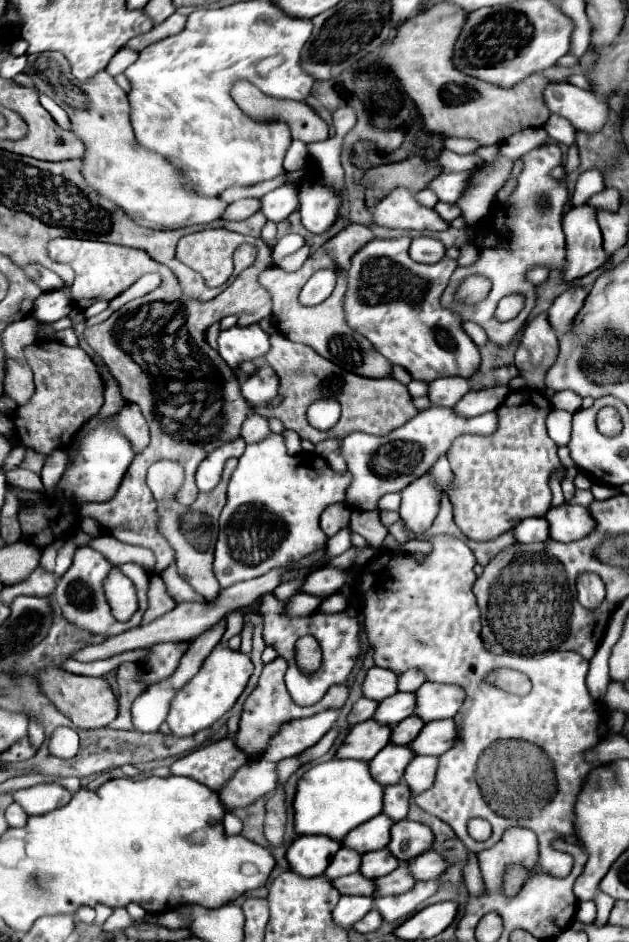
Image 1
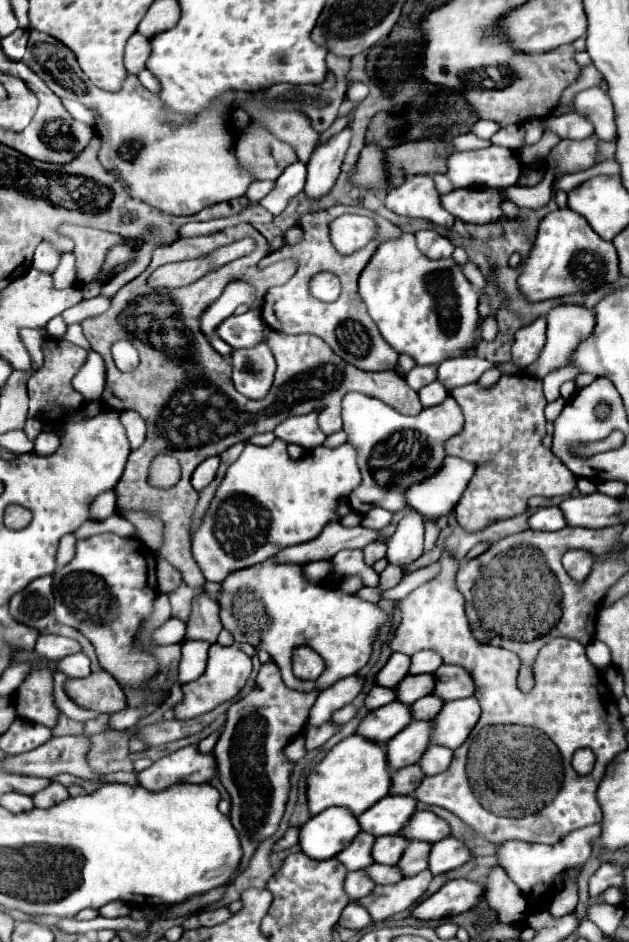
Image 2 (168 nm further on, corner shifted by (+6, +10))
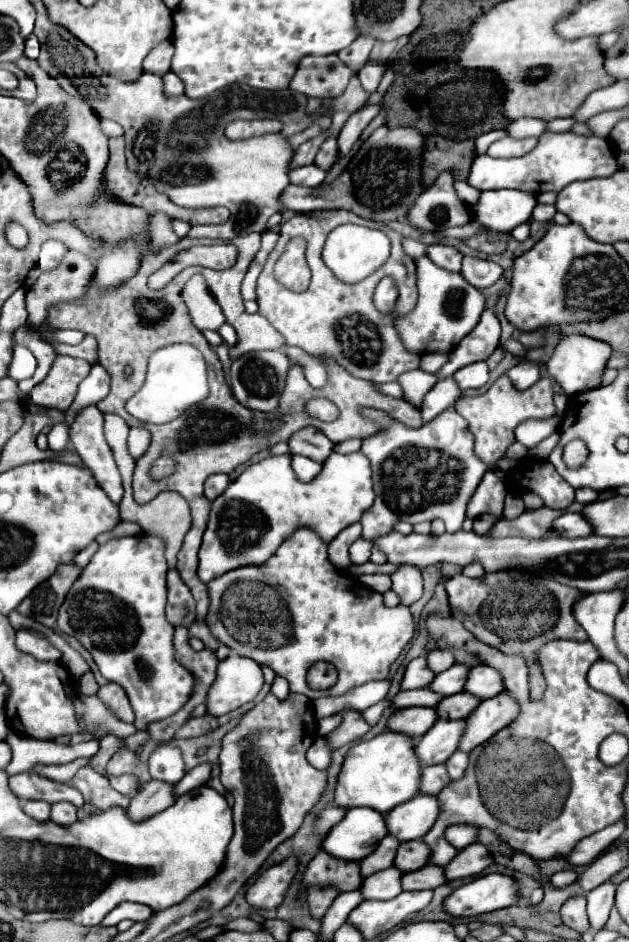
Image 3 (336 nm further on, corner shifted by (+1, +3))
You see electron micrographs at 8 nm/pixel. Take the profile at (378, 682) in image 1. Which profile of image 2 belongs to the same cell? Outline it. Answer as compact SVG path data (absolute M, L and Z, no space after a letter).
M391 654L391 658L387 660L387 664L377 672L375 676L375 682L379 686L385 686L385 688L395 688L397 682L401 682L407 674L407 668L411 664L411 658L405 656L405 654Z

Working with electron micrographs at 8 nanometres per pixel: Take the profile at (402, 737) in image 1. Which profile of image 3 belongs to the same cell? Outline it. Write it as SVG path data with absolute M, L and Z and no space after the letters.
M456 693L456 695L450 695L450 697L444 697L436 709L438 709L438 715L442 719L466 719L476 707L480 705L480 697L472 697L472 693Z

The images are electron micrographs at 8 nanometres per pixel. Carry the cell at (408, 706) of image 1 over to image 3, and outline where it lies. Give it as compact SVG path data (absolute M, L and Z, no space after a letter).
M454 663L450 669L436 675L436 679L428 685L432 691L442 695L454 695L464 689L464 677L468 677L468 669L464 663Z

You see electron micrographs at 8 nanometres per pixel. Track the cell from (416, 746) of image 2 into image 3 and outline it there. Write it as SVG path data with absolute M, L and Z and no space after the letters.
M456 719L456 721L436 721L432 729L428 729L418 745L416 745L416 755L424 765L436 765L436 763L446 763L448 757L458 749L460 737L464 735L466 721Z

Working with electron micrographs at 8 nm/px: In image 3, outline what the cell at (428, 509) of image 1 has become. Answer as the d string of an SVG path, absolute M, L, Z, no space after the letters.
M404 565L392 575L392 591L400 597L400 605L410 607L422 597L422 575L418 567Z

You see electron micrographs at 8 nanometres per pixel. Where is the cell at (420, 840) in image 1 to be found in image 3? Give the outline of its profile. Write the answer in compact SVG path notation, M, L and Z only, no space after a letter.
M452 825L446 829L446 839L456 849L464 849L466 845L476 843L476 833L478 833L476 825Z

